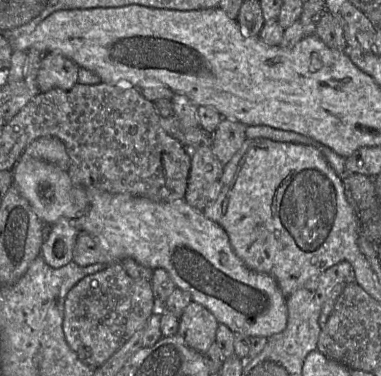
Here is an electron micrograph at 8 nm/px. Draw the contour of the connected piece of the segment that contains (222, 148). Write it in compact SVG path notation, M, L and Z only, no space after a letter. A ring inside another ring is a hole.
M222 118L211 135L211 148L215 157L225 166L247 139L246 127L241 122Z

